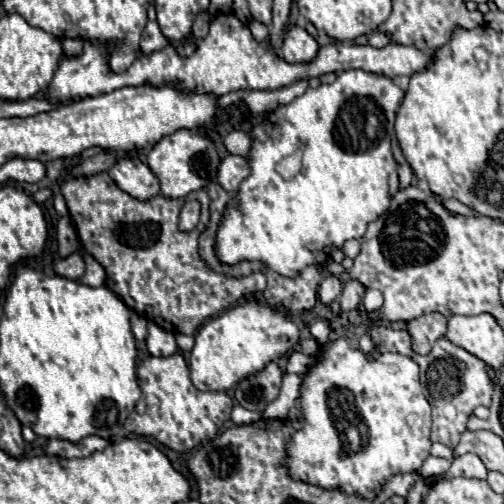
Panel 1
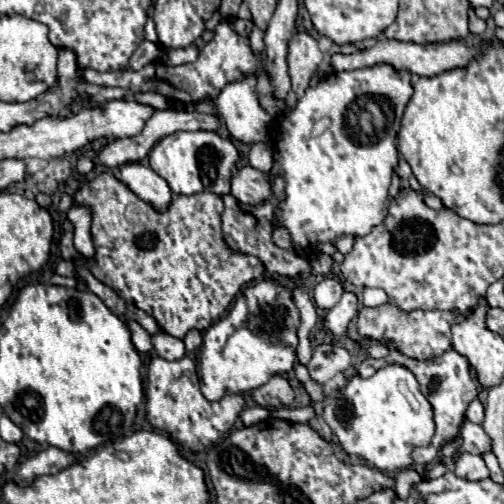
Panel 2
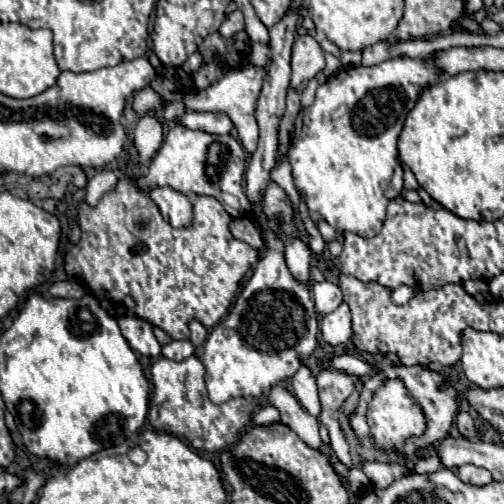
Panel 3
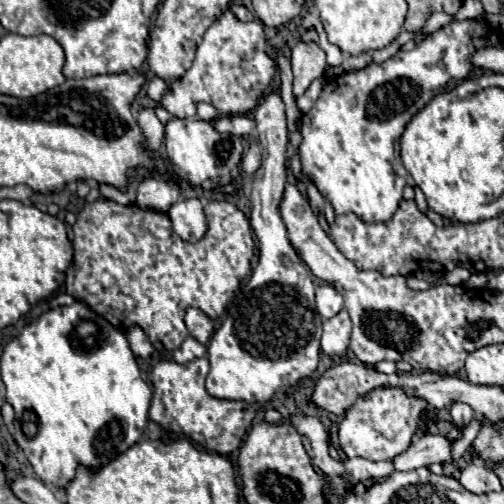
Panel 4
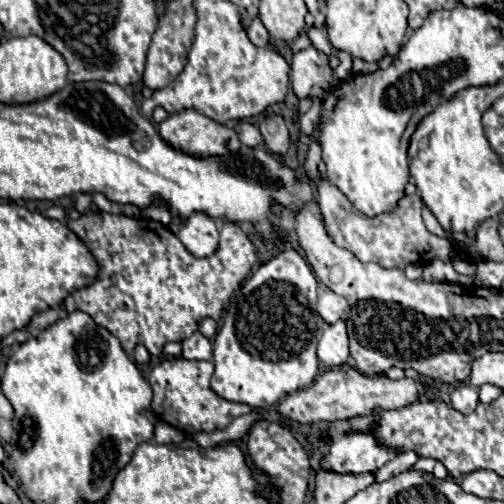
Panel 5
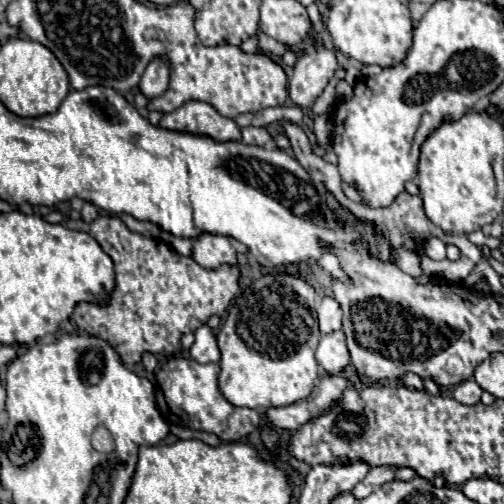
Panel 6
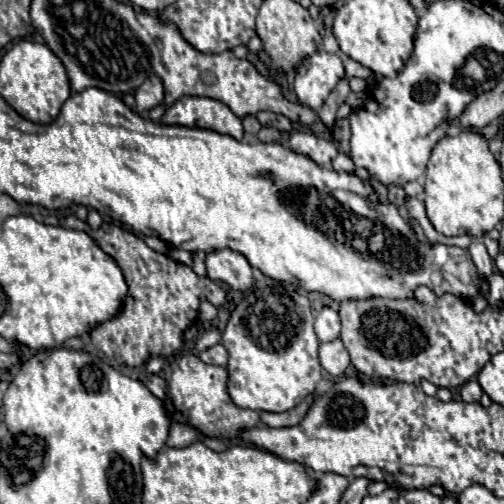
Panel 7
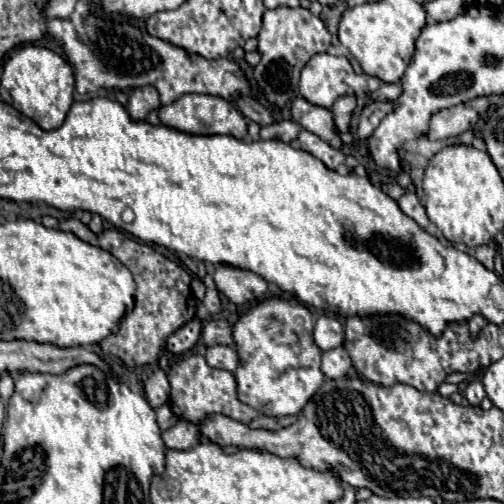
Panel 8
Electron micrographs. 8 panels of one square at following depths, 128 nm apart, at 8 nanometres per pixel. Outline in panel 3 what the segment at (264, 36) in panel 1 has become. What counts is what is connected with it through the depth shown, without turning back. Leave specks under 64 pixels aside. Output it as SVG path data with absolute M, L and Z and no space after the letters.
M252 42L252 64L254 66L264 68L268 64L268 54L270 54L270 50L266 46Z

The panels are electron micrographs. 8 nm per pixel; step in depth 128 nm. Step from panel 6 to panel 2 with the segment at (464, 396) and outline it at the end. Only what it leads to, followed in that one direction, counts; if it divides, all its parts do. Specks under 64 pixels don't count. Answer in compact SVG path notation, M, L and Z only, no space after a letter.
M464 420L464 426L462 426L462 440L464 444L460 446L460 450L454 454L454 460L464 454L464 452L470 452L470 454L482 454L486 450L490 450L490 440L486 436L486 432L482 430L480 424L474 424L470 420Z

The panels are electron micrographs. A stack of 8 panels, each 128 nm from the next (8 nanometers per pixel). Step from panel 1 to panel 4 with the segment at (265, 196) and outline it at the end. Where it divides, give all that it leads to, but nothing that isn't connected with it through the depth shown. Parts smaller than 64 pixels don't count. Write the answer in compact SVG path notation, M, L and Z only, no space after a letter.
M454 20L440 30L428 34L410 52L398 52L382 64L368 64L362 70L344 72L326 82L312 110L300 118L300 130L304 136L300 144L300 160L302 174L314 178L318 190L332 202L336 214L354 212L368 222L392 218L402 200L402 192L394 184L394 160L398 156L398 140L412 116L420 112L438 92L452 90L460 82L484 74L484 70L476 68L470 60L470 56L478 50L474 46L474 40L486 40L486 46L500 46L498 32L488 30L482 22Z

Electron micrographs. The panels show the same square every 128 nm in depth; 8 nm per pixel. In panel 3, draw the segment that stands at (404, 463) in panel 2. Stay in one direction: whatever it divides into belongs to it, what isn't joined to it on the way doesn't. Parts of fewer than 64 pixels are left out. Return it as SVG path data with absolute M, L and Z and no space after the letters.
M388 380L376 392L376 396L374 396L374 400L370 402L370 408L368 408L368 424L370 424L372 442L376 446L384 448L384 450L388 450L388 448L398 450L400 444L404 444L406 438L420 436L426 428L420 408L412 402L412 398L408 396L408 390L404 388L404 384L400 380Z

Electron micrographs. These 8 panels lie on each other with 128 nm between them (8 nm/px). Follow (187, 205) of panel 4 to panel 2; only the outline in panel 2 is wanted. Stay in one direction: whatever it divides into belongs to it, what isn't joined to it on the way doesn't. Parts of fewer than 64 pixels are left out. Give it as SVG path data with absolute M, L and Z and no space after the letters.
M126 164L120 170L120 180L132 188L144 202L152 204L152 208L164 212L174 200L174 194L164 178L160 178L152 168L142 164Z

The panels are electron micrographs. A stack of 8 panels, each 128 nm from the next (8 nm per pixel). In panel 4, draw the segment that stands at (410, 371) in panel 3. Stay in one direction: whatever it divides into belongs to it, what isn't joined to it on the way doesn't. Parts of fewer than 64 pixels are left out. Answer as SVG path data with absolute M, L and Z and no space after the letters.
M378 388L368 398L360 398L352 408L348 408L338 426L340 450L346 458L366 458L372 462L392 460L408 450L412 436L420 428L424 412L424 400L412 400L404 396L400 388Z

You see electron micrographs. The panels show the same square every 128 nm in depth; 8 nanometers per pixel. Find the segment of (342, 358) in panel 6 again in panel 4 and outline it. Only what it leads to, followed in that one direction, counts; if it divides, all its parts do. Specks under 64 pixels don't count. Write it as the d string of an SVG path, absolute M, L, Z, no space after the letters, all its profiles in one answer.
M342 310L336 316L324 320L324 332L322 332L322 352L330 358L344 356L350 346L350 318L348 312Z

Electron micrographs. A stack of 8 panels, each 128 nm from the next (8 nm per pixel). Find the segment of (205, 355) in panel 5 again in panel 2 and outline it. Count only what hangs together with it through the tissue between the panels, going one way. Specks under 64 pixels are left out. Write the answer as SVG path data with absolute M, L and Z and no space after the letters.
M158 332L156 336L152 336L152 344L154 344L154 350L158 352L158 356L164 360L180 360L186 356L184 342L180 338L168 336L166 332Z

